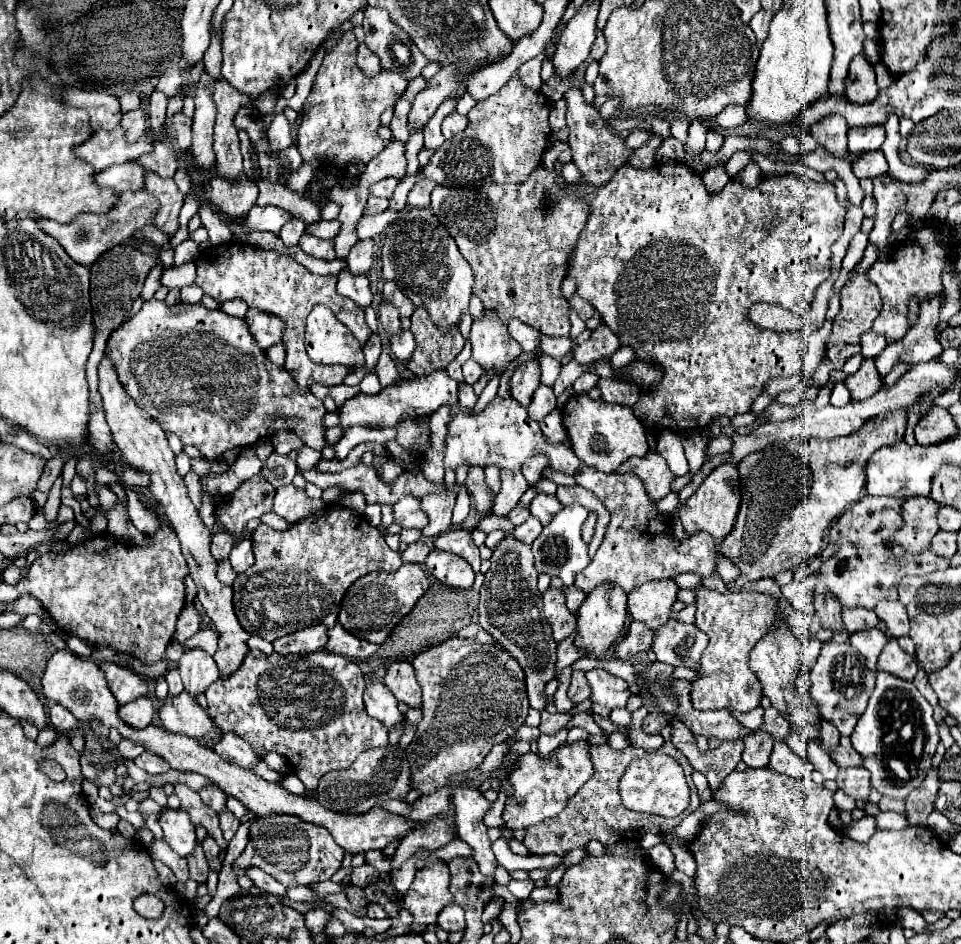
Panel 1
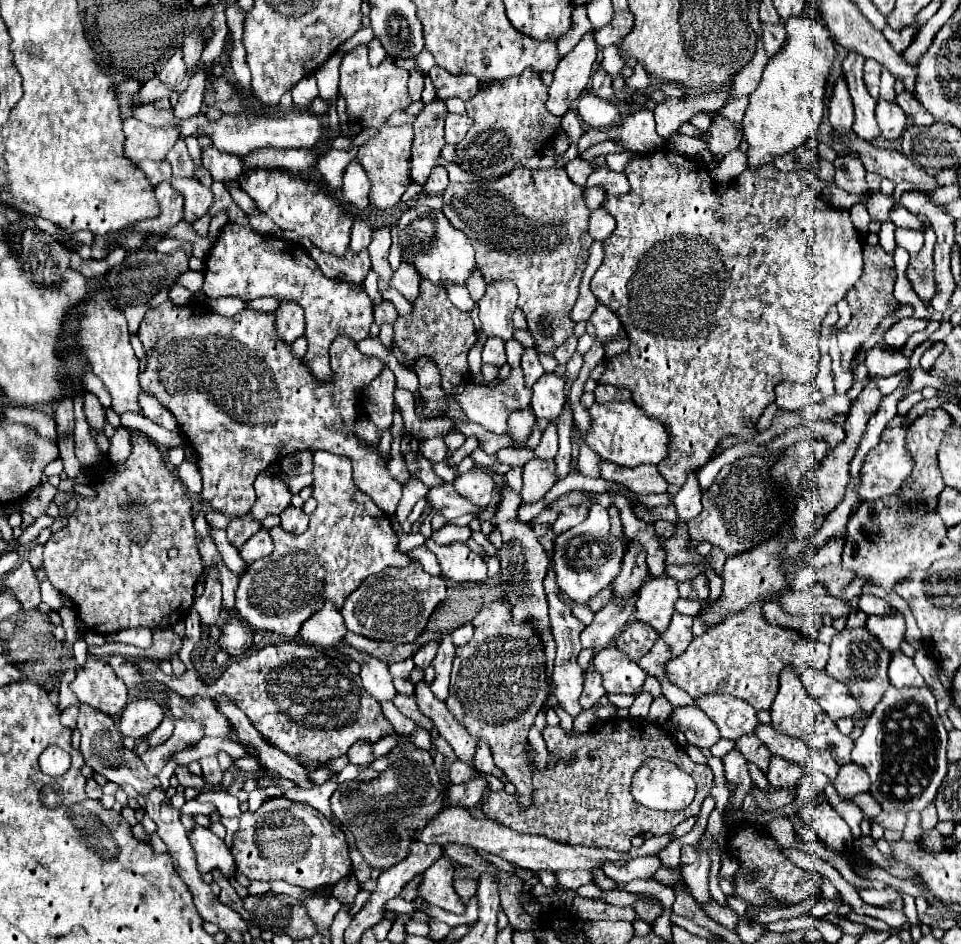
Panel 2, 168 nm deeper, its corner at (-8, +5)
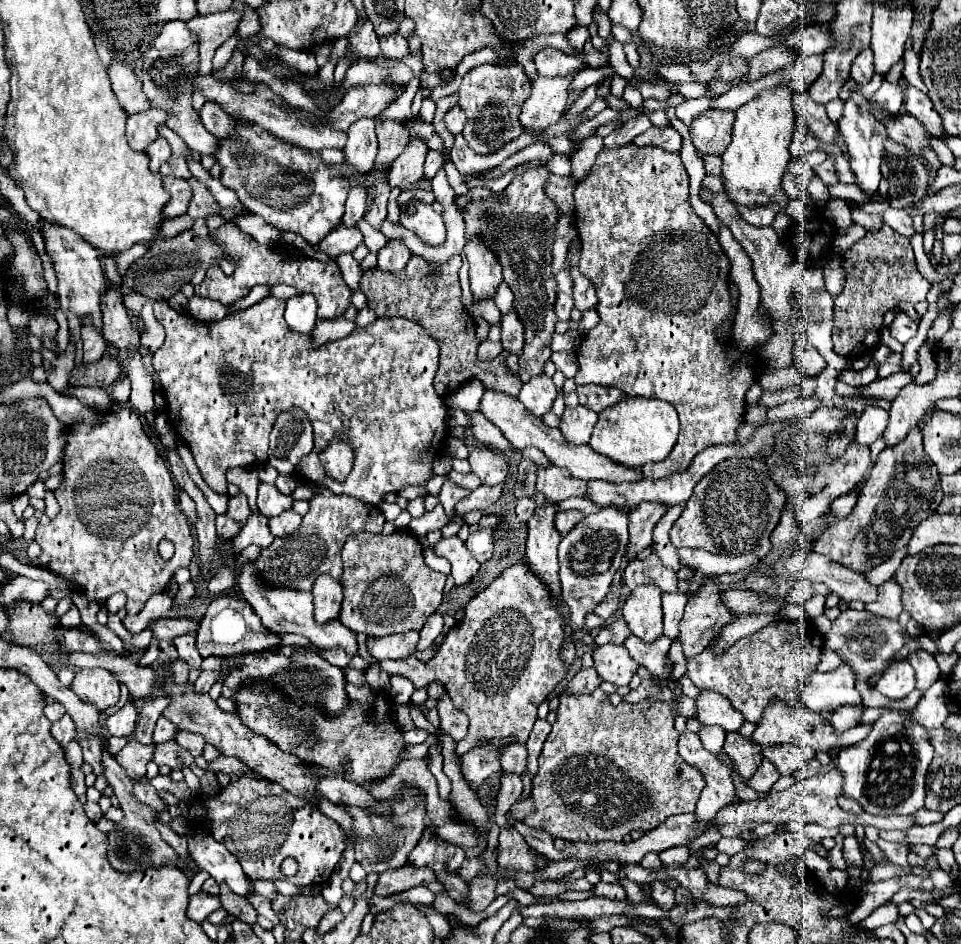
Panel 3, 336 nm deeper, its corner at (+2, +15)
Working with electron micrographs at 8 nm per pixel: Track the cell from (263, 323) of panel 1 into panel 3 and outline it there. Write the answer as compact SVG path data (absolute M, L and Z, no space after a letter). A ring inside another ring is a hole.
M301 293L301 295L287 299L285 321L293 331L311 333L315 327L315 319L317 319L315 313L317 313L317 301L313 295Z

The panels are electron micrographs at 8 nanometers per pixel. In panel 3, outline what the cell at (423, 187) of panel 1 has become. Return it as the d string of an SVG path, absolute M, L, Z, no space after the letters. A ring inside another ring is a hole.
M429 151L427 159L425 159L425 177L433 179L437 175L437 171L443 167L445 157L441 151Z

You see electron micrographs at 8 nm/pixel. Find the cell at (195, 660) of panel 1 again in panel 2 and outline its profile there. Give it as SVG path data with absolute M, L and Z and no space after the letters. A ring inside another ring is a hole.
M207 569L207 583L205 583L205 591L201 597L195 599L197 613L201 615L201 629L207 631L217 623L219 611L221 611L221 585L217 583L217 575L213 575L213 571Z

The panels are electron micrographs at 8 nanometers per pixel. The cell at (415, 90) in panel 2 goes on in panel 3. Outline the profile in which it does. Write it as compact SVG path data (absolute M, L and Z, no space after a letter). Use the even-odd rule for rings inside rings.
M393 33L391 37L381 37L381 39L379 39L379 45L381 45L383 55L387 55L389 59L401 61L401 59L407 57L407 53L409 53L407 41L405 41L399 33Z

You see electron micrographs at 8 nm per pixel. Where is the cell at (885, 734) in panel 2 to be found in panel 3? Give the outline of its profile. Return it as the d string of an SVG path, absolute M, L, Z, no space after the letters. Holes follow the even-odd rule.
M895 709L887 711L875 721L869 737L853 747L847 747L837 757L837 769L843 777L843 795L855 799L871 815L913 815L923 807L925 801L925 775L933 759L933 747L927 739L925 727L911 721L911 717L899 715Z

